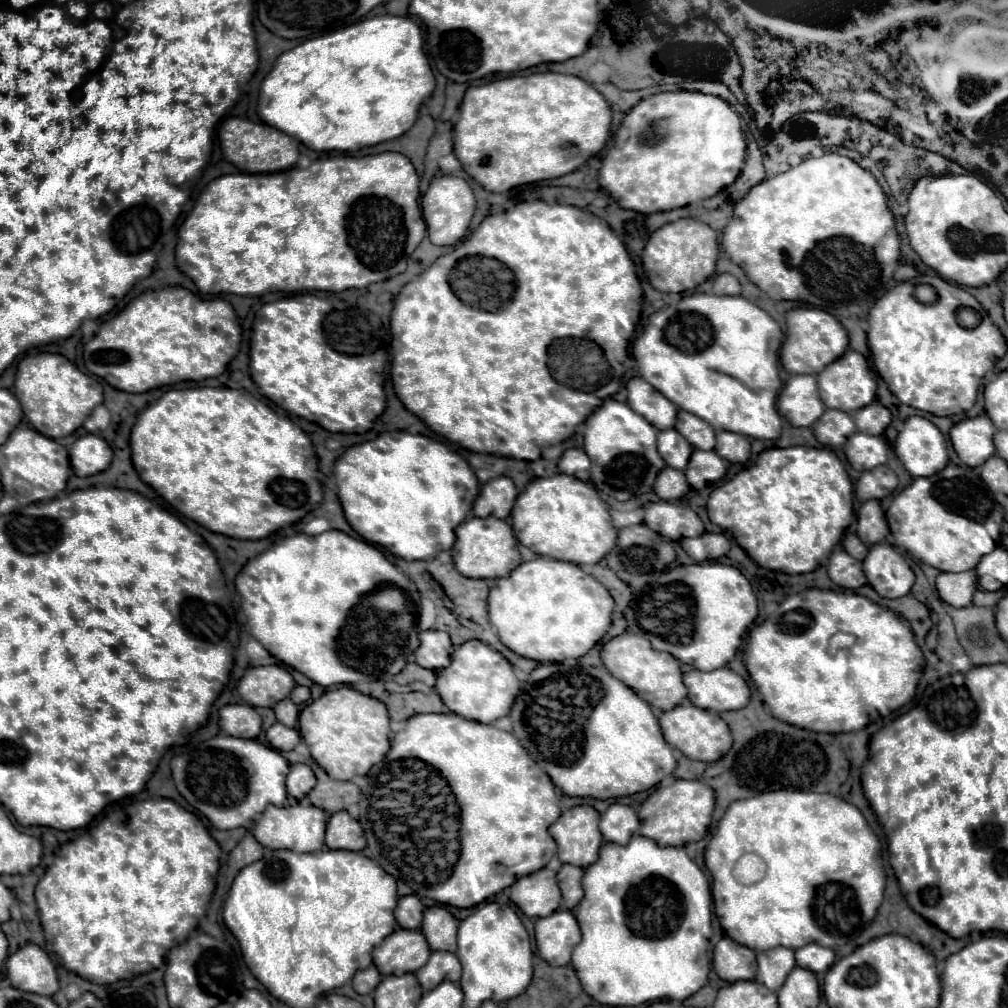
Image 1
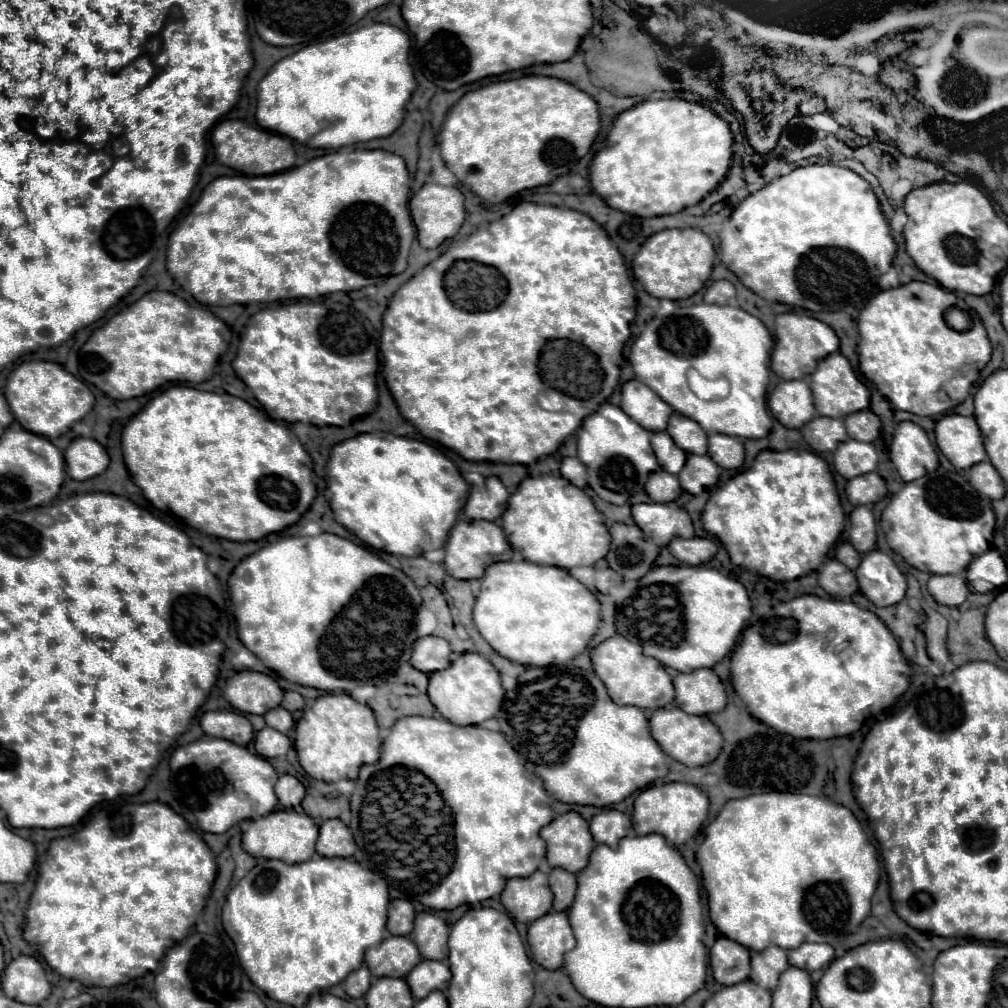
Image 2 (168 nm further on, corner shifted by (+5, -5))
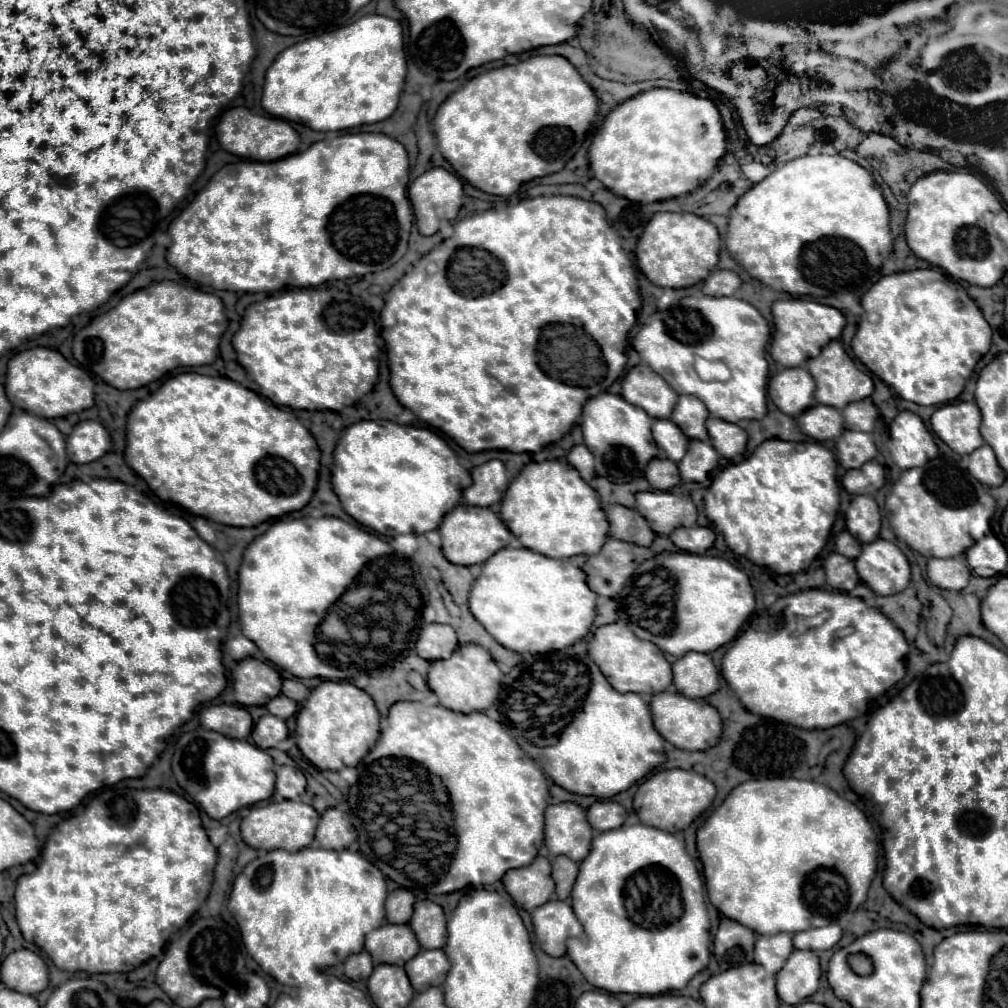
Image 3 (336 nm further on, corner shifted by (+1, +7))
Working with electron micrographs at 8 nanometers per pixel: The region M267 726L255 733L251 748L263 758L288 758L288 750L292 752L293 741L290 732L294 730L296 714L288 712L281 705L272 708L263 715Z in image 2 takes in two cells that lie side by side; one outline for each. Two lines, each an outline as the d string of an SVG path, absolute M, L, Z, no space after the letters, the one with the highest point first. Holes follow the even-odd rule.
M281 705L270 709L263 717L269 728L274 728L274 730L278 730L282 734L290 734L294 730L297 718L296 714L288 712Z
M268 725L260 732L255 733L255 739L251 744L252 750L263 758L274 759L276 757L288 758L288 750L292 752L293 741L290 734L282 734Z

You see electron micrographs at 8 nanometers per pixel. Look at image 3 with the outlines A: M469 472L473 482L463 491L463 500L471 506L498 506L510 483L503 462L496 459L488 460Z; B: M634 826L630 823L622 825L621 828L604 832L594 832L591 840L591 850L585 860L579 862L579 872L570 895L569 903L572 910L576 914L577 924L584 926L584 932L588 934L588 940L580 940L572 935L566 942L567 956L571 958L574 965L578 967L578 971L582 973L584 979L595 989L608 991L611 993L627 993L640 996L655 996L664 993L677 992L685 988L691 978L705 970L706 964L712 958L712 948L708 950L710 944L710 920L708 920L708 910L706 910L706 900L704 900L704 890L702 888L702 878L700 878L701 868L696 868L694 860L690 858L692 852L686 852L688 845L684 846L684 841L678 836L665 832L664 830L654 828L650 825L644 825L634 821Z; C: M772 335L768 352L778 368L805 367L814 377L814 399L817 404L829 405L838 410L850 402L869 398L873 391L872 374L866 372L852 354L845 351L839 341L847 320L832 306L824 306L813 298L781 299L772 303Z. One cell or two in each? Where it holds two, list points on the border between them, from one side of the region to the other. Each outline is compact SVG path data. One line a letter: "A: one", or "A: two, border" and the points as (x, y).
A: one
B: one
C: two, border (838, 339), (832, 339), (816, 356), (810, 358), (803, 365)

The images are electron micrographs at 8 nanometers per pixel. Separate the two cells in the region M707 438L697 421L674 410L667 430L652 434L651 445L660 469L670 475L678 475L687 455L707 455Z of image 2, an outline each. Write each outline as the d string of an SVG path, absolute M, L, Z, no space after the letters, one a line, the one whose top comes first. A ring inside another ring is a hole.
M674 410L665 432L668 432L671 440L674 440L683 452L687 452L687 455L707 455L708 435L706 435L701 425L692 418L683 416L682 413Z
M665 431L654 432L651 436L651 445L660 469L670 475L678 475L686 462L687 452L683 452Z

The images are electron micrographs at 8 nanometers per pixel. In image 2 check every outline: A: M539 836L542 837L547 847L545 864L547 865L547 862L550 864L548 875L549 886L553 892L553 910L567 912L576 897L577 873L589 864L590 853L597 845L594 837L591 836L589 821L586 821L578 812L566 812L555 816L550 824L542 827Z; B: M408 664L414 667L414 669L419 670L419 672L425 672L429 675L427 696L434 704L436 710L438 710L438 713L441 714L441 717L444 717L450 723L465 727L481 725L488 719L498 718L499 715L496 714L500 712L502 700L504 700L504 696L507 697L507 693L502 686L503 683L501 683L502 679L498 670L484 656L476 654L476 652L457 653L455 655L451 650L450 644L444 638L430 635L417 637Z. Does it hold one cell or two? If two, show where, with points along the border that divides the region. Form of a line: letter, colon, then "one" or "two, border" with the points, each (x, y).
A: two, border (550, 869), (556, 866), (561, 867), (572, 871), (576, 875)
B: two, border (455, 655), (448, 667), (432, 671), (428, 674)

